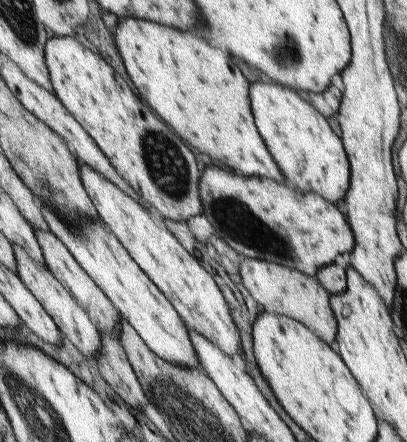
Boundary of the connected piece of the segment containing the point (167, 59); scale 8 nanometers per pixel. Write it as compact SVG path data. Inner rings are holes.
M134 17L119 19L113 36L140 97L152 104L152 108L160 112L160 119L168 120L168 125L172 124L192 148L244 177L285 182L286 177L256 130L248 98L248 80L230 56L210 48L190 31Z

